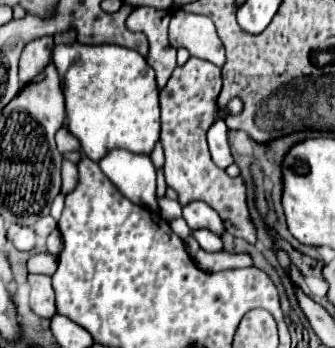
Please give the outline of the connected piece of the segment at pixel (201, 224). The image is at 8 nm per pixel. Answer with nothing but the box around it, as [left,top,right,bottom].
[182,202,226,236]

